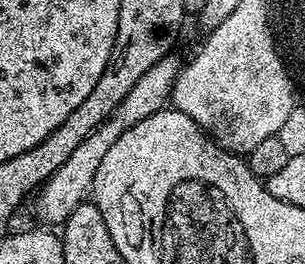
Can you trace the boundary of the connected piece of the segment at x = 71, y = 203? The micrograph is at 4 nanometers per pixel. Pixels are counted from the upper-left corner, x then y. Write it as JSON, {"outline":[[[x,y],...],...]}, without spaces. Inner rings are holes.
{"outline":[[[169,54],[154,62],[154,66],[150,66],[150,70],[146,70],[146,74],[138,78],[136,85],[130,89],[130,94],[122,98],[116,113],[106,123],[99,124],[86,138],[86,142],[82,142],[82,146],[78,146],[78,150],[74,150],[74,154],[70,154],[70,158],[66,158],[66,162],[62,162],[62,166],[58,166],[56,173],[44,183],[35,199],[37,198],[36,212],[45,220],[41,220],[45,225],[63,225],[70,214],[74,214],[76,207],[89,199],[94,174],[102,158],[106,158],[106,150],[110,150],[110,146],[114,146],[114,142],[118,142],[118,138],[122,138],[122,134],[126,134],[130,126],[142,122],[142,118],[150,118],[150,114],[161,111],[169,103],[176,75],[182,67],[181,61],[176,61],[174,57],[175,55]]]}

